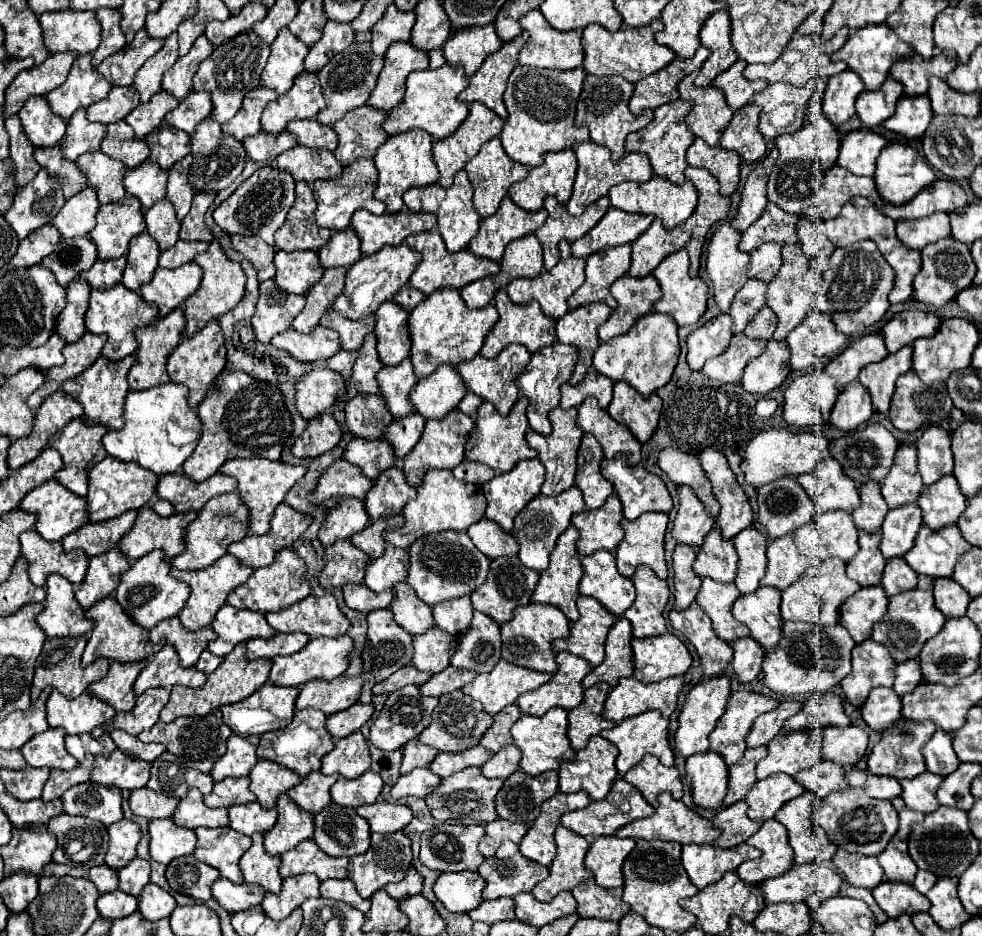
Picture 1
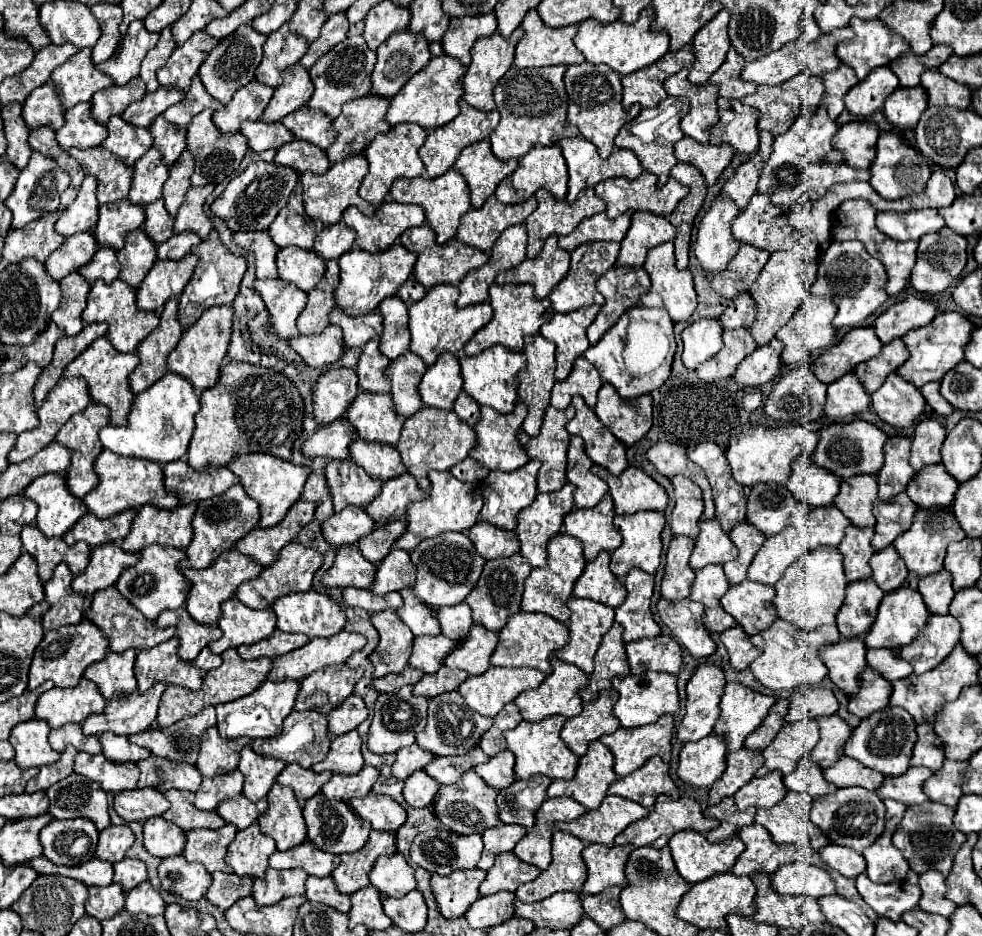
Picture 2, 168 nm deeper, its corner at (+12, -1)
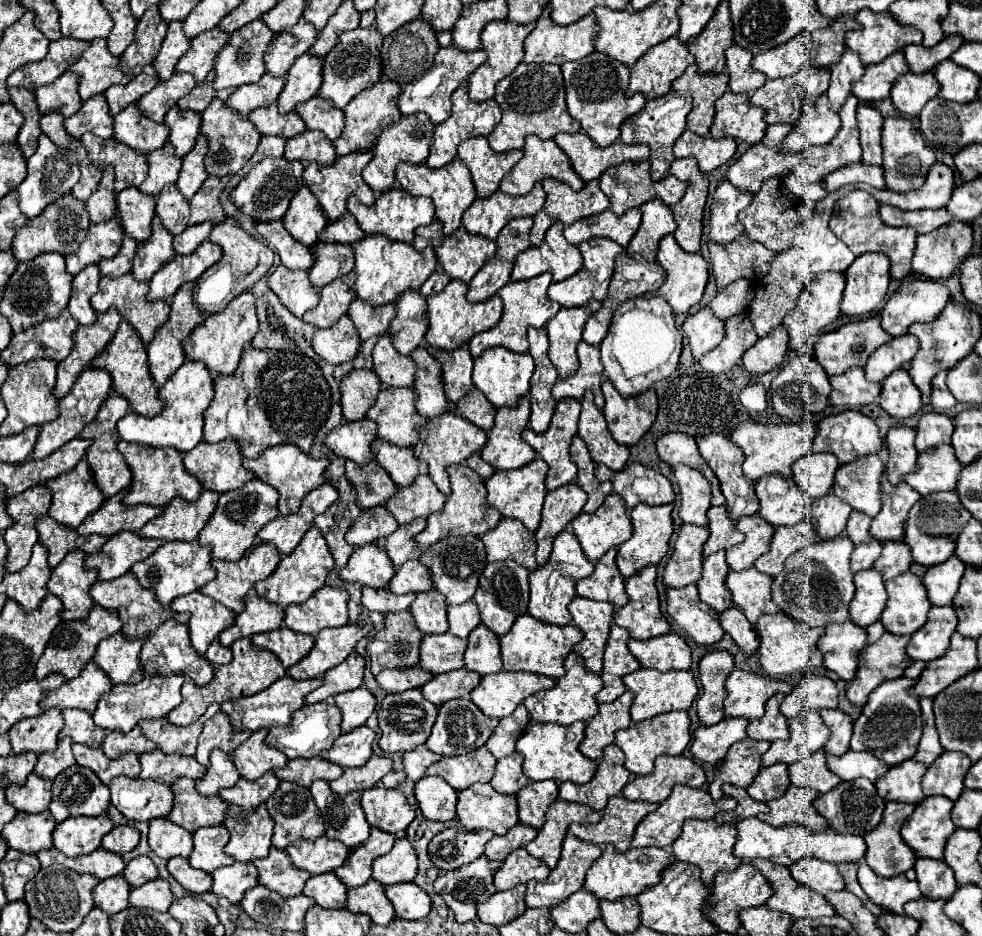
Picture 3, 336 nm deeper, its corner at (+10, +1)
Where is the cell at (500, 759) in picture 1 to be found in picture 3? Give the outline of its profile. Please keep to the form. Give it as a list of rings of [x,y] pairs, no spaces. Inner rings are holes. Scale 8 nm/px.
[[[518,752],[498,760],[496,774],[490,782],[492,788],[500,794],[506,794],[506,796],[510,796],[510,794],[514,796],[518,790],[522,790],[528,784],[526,776],[522,772],[522,762],[524,762],[524,758]]]

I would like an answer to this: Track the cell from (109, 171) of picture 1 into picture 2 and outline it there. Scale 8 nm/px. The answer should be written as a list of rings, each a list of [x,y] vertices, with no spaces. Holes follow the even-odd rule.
[[[102,146],[78,150],[70,148],[68,154],[78,160],[86,176],[98,178],[98,202],[110,204],[128,196],[132,182],[132,166],[122,164],[114,154],[106,152]]]

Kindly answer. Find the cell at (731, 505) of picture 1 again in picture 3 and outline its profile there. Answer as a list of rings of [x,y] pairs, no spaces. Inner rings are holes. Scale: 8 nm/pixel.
[[[702,436],[700,442],[698,442],[698,450],[702,454],[702,458],[706,460],[706,464],[714,470],[714,474],[718,476],[720,480],[720,486],[722,486],[722,492],[726,496],[726,506],[728,506],[728,516],[736,522],[738,518],[742,516],[748,516],[748,514],[756,514],[760,504],[758,504],[758,498],[756,498],[756,492],[754,492],[754,482],[744,478],[744,472],[742,472],[742,462],[744,462],[744,454],[740,452],[740,448],[736,448],[736,444],[730,442],[728,436]]]

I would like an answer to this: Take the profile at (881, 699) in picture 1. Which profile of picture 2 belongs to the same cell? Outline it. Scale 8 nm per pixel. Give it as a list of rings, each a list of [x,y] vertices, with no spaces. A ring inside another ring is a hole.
[[[866,668],[862,674],[862,688],[858,694],[850,696],[848,710],[858,718],[868,718],[870,714],[888,706],[890,692],[890,682],[884,680],[876,670]]]

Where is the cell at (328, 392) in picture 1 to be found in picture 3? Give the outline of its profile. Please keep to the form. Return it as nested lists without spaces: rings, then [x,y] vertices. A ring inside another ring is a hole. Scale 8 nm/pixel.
[[[352,370],[348,376],[342,378],[342,412],[344,418],[364,420],[370,404],[376,402],[378,392],[382,390],[380,380],[376,380],[376,374],[372,370]]]

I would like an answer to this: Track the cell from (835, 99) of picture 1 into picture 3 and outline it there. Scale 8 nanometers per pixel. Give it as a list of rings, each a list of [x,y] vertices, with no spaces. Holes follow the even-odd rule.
[[[846,48],[840,60],[830,66],[830,70],[832,70],[832,80],[826,96],[830,98],[830,108],[838,112],[846,96],[850,94],[852,84],[860,80],[860,76],[864,74],[864,64],[860,64],[860,56],[856,56],[856,52]]]

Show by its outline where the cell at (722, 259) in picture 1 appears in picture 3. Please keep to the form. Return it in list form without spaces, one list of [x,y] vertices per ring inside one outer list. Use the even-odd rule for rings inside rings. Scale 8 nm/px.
[[[724,180],[712,198],[710,206],[710,234],[708,238],[718,244],[728,244],[744,232],[738,222],[738,212],[752,202],[752,192],[740,192],[730,180]]]

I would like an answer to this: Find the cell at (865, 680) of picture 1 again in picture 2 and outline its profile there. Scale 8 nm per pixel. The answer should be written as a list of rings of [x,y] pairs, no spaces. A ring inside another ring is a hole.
[[[844,638],[820,650],[830,680],[848,696],[858,692],[860,676],[866,670],[866,644],[862,638]]]

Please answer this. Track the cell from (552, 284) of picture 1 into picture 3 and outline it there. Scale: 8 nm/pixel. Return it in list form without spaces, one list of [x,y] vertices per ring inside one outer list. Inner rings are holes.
[[[556,222],[548,228],[540,246],[530,246],[514,260],[512,280],[530,280],[542,272],[550,272],[554,282],[570,278],[582,268],[582,256],[578,246],[564,240],[564,224]]]

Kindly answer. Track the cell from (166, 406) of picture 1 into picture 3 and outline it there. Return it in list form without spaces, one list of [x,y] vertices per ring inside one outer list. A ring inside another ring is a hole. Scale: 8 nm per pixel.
[[[186,360],[160,388],[160,398],[166,402],[164,410],[154,416],[136,416],[134,412],[128,412],[118,422],[118,434],[126,442],[138,442],[148,444],[154,448],[170,446],[180,452],[192,450],[196,444],[202,442],[202,430],[204,430],[204,412],[214,396],[214,380],[210,376],[210,370],[202,362]]]

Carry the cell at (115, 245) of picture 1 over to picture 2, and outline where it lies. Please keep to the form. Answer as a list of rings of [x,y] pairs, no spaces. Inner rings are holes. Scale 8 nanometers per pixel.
[[[128,198],[102,204],[98,210],[98,222],[94,226],[94,238],[98,246],[110,246],[120,250],[128,232],[140,228],[144,222],[144,208],[140,204],[132,204]]]

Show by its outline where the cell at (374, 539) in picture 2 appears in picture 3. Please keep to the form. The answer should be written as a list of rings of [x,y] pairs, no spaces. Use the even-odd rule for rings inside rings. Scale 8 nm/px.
[[[418,518],[412,524],[398,526],[396,532],[392,532],[388,538],[380,538],[376,544],[388,550],[388,558],[394,562],[394,566],[402,566],[404,562],[422,556],[422,550],[414,542],[414,536],[424,528],[426,528],[426,518]]]

